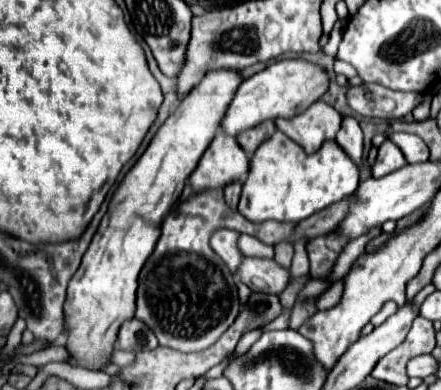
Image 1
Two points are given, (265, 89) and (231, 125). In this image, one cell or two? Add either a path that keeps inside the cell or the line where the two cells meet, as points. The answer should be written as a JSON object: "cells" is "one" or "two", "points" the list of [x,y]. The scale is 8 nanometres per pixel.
{"cells":"one","points":[[251,107]]}

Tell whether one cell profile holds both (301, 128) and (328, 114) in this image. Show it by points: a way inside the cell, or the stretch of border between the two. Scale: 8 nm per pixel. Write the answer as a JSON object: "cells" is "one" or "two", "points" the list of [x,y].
{"cells":"one","points":[[314,122]]}

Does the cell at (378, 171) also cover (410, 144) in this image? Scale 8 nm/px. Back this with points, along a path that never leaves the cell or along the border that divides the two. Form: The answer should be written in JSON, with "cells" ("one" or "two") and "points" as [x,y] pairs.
{"cells":"two","points":[[388,139],[391,140],[391,142],[394,142],[401,149],[401,152],[403,152],[403,154],[405,155],[405,158],[407,159],[408,163]]}

